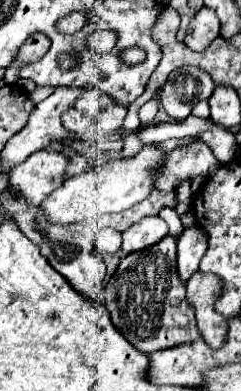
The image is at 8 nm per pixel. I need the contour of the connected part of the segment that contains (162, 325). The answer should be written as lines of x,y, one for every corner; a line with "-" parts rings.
165,236
163,242
121,258
119,268
105,286
105,306
113,326
143,354
165,350
199,336
195,308
185,298
185,284
177,278
177,240

